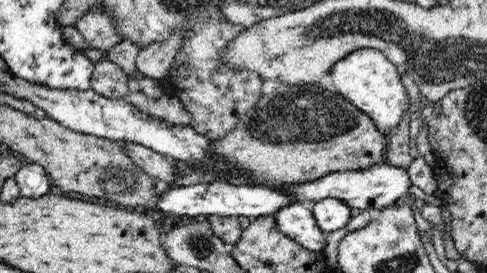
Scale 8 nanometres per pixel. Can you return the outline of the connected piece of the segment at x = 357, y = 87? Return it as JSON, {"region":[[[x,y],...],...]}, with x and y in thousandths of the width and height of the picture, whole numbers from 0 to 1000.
{"region":[[[739,179],[696,223],[676,278],[680,319],[713,359],[725,388],[762,432],[784,495],[799,509],[811,495],[832,429],[842,429],[844,374],[813,245],[782,187]]]}

